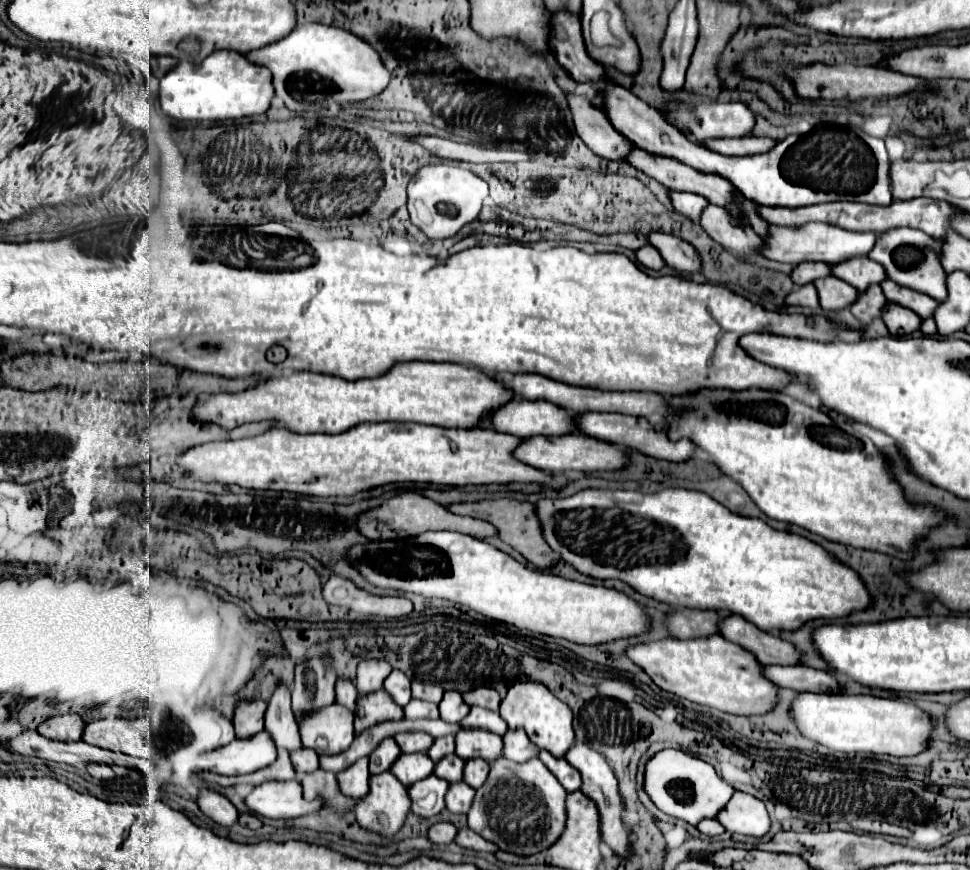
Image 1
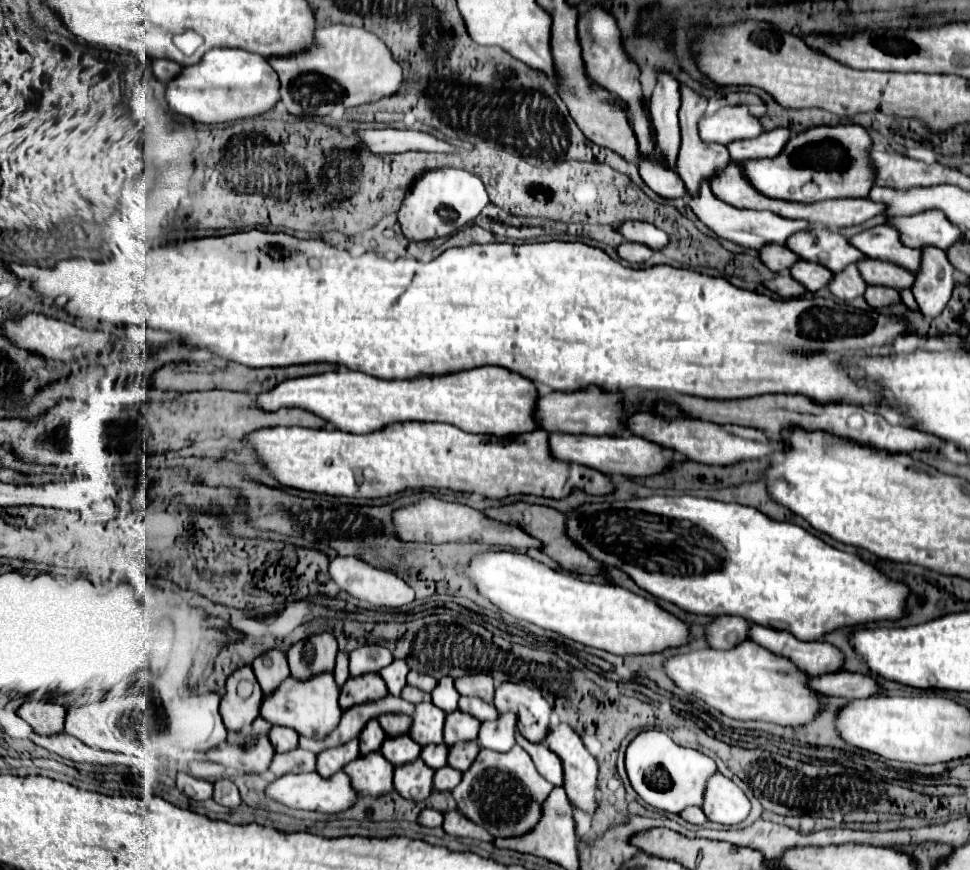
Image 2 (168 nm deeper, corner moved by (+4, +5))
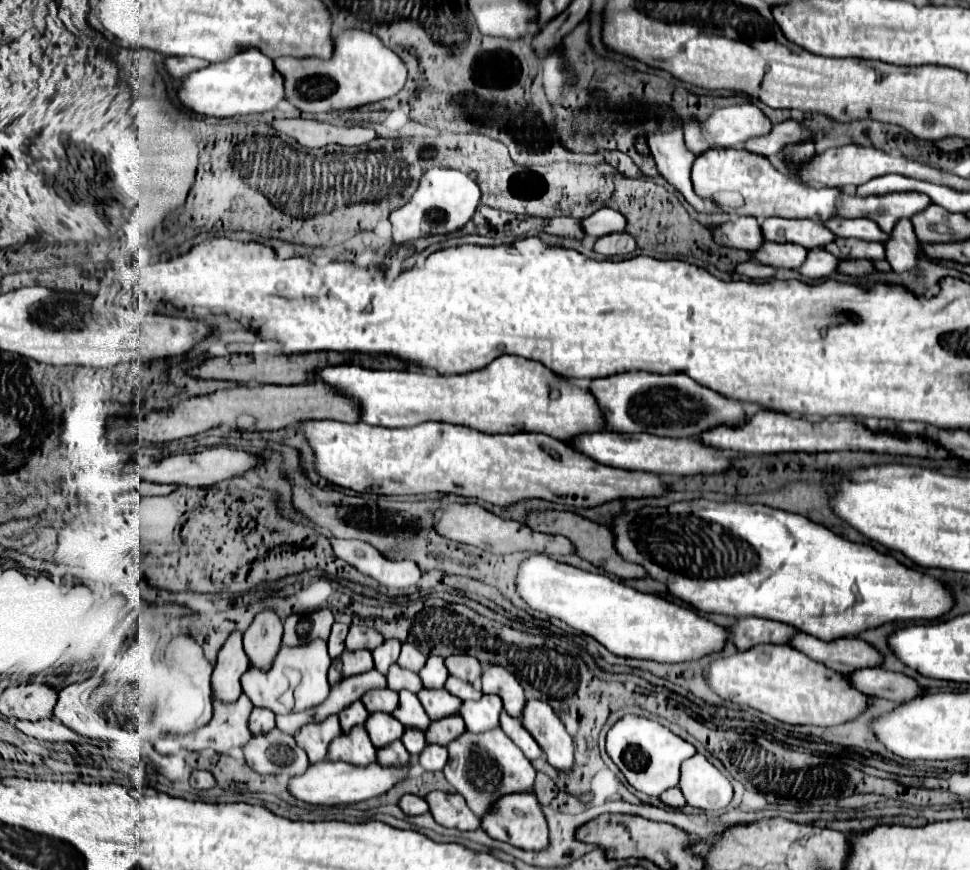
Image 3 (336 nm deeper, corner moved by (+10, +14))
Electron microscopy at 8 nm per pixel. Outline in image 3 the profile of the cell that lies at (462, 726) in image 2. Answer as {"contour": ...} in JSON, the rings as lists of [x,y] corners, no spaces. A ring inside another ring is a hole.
{"contour":[[[422,689],[418,693],[418,699],[422,701],[422,707],[426,709],[426,713],[432,721],[450,717],[450,715],[458,713],[462,707],[462,701],[454,695],[450,695],[446,689]]]}

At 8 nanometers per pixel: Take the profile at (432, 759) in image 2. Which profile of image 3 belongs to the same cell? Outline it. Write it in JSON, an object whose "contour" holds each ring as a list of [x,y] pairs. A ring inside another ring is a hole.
{"contour":[[[406,729],[404,735],[402,735],[402,743],[404,743],[404,747],[406,747],[410,753],[414,753],[414,755],[420,755],[422,749],[428,745],[428,743],[426,743],[426,735],[424,735],[424,731],[420,731],[420,729]]]}

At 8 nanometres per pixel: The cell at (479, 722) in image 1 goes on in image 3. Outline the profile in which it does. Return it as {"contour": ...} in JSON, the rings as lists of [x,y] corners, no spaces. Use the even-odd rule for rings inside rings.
{"contour":[[[448,677],[446,685],[444,685],[452,695],[460,697],[462,701],[478,701],[482,697],[482,691],[476,689],[474,685],[466,683],[466,681],[460,681],[460,679],[454,679],[454,677]]]}

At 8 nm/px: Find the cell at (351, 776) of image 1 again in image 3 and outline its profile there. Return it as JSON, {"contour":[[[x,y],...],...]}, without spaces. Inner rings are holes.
{"contour":[[[336,715],[328,717],[324,723],[318,725],[306,725],[296,733],[296,743],[308,753],[310,763],[318,763],[326,759],[330,741],[334,737],[340,737],[342,729],[340,729],[340,721]]]}

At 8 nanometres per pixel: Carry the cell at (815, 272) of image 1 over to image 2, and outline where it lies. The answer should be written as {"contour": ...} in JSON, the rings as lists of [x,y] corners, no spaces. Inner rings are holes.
{"contour":[[[766,244],[758,250],[760,260],[774,272],[774,274],[786,274],[790,266],[798,260],[796,254],[792,254],[786,246],[776,246],[776,244]]]}

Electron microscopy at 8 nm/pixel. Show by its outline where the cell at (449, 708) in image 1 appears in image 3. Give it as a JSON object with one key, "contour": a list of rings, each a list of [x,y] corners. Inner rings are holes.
{"contour":[[[430,657],[418,675],[426,689],[442,689],[448,677],[448,669],[444,667],[442,657]]]}

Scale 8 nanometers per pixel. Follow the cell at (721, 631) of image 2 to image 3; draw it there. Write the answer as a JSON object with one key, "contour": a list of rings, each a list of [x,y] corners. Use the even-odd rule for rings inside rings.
{"contour":[[[742,617],[732,627],[728,627],[732,643],[744,651],[758,643],[788,643],[788,639],[796,633],[794,627],[770,619],[758,617]]]}

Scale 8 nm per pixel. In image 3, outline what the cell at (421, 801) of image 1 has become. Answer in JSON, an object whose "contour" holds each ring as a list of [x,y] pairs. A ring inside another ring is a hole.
{"contour":[[[394,741],[392,745],[386,745],[378,749],[378,763],[384,767],[404,767],[410,763],[410,753],[406,753],[406,747],[402,741]]]}

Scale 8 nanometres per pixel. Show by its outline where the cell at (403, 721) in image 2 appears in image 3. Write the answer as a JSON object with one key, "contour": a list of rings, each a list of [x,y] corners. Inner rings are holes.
{"contour":[[[376,689],[364,693],[362,703],[370,713],[392,713],[398,707],[398,693],[392,689]]]}

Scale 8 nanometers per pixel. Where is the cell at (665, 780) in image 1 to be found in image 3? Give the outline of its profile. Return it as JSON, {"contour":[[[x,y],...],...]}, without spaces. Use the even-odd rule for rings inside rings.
{"contour":[[[636,715],[622,717],[606,735],[606,751],[616,767],[624,773],[626,781],[636,789],[652,797],[660,797],[670,787],[678,787],[678,773],[684,759],[692,757],[696,747],[658,721],[650,721]]]}

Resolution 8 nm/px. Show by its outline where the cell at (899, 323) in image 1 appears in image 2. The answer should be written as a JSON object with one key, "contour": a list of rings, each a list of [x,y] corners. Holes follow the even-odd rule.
{"contour":[[[866,286],[864,298],[872,308],[882,308],[892,302],[900,302],[898,290],[892,290],[888,286]]]}

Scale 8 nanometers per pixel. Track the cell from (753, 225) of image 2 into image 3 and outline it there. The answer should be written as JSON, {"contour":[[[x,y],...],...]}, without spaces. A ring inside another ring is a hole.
{"contour":[[[670,129],[666,133],[650,133],[648,137],[648,147],[650,153],[656,161],[656,167],[660,175],[684,195],[684,199],[698,211],[712,215],[716,213],[716,205],[708,203],[706,199],[698,197],[692,189],[690,181],[690,169],[694,165],[694,155],[686,149],[682,129]]]}

